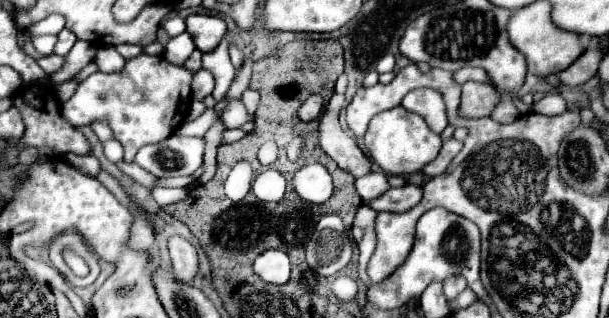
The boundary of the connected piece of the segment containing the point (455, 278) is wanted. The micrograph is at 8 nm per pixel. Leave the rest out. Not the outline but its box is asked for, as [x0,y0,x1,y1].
[443,274,467,300]

